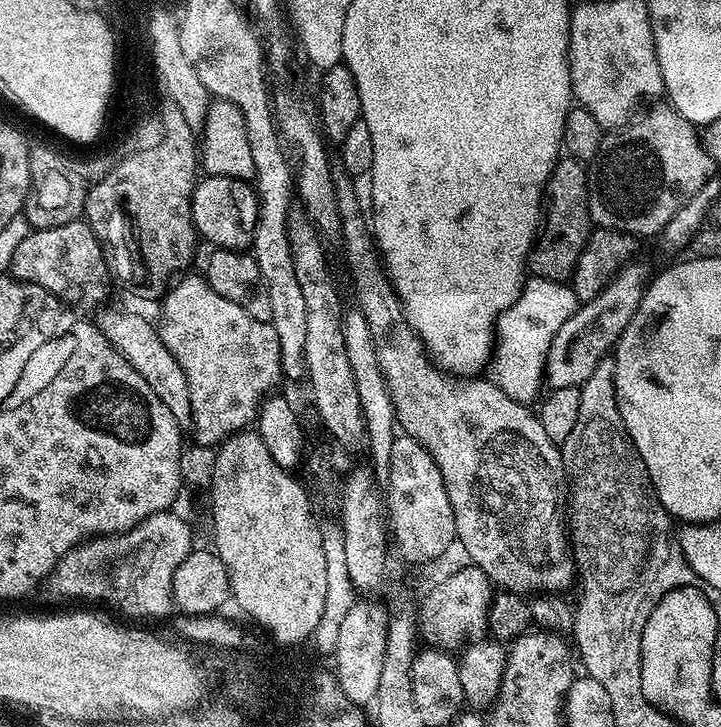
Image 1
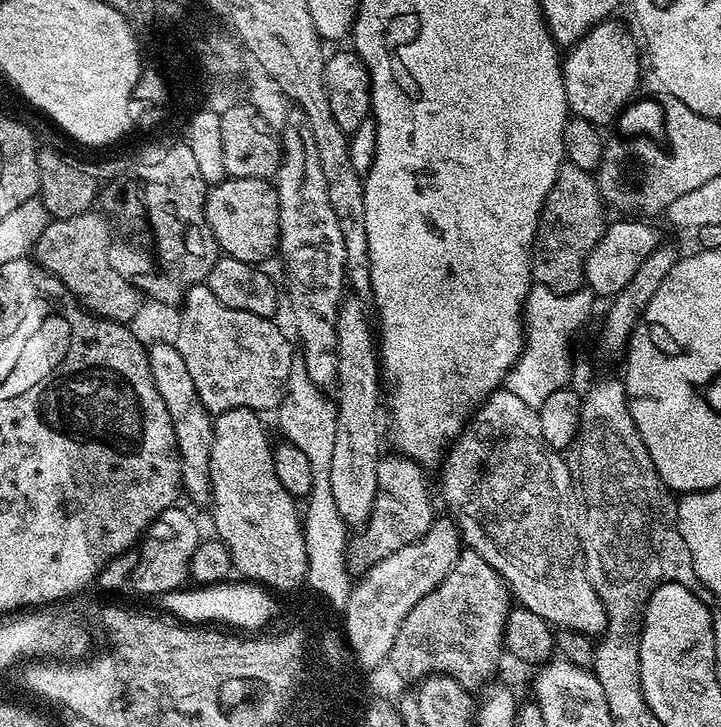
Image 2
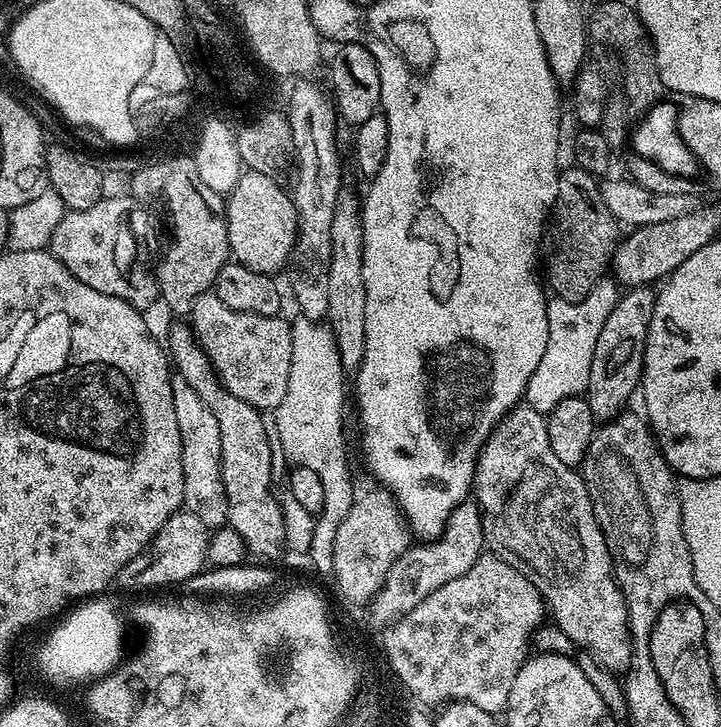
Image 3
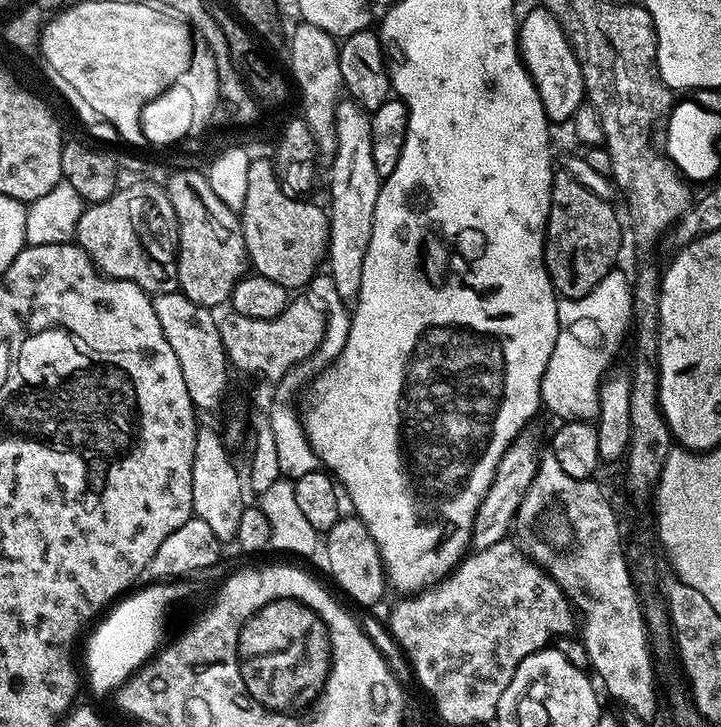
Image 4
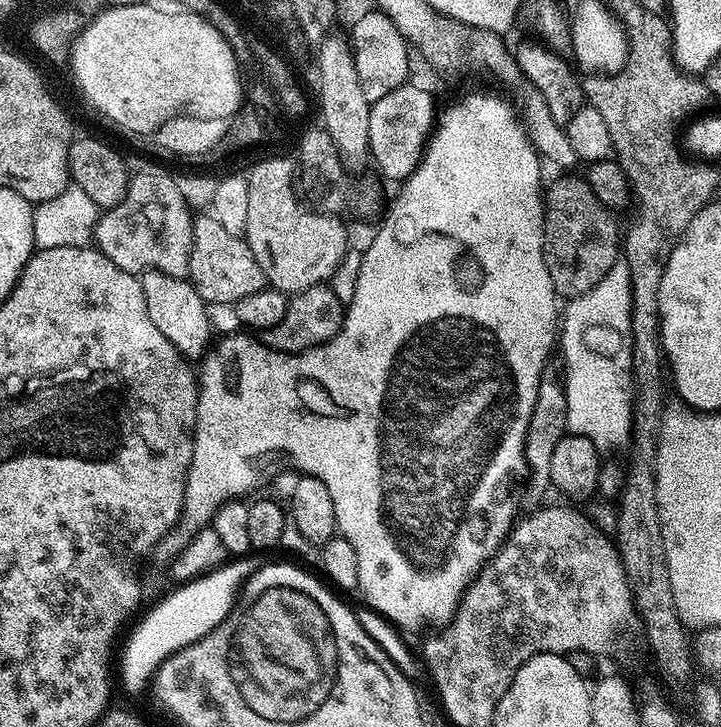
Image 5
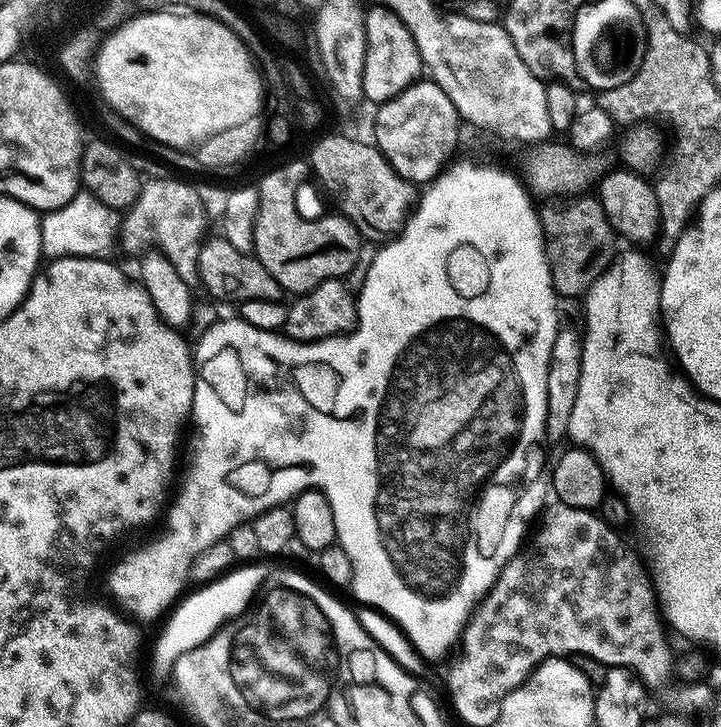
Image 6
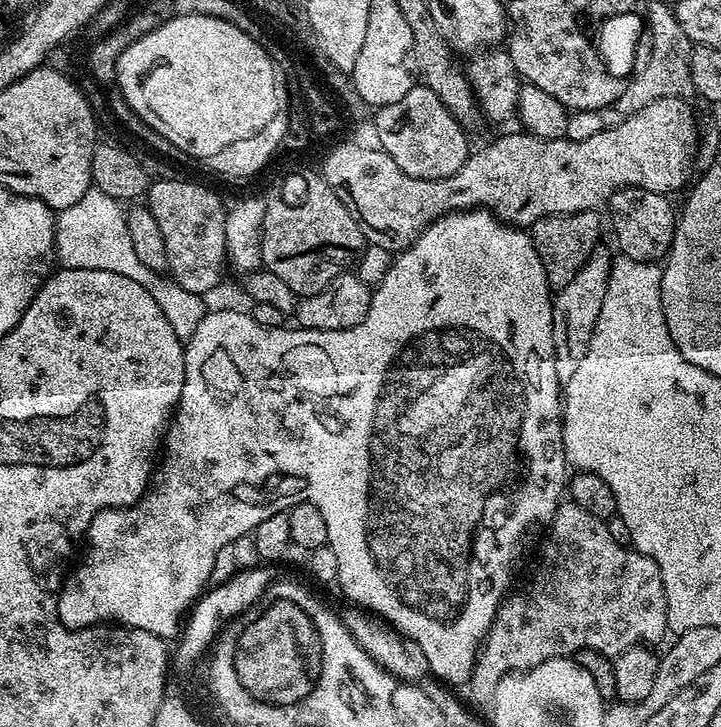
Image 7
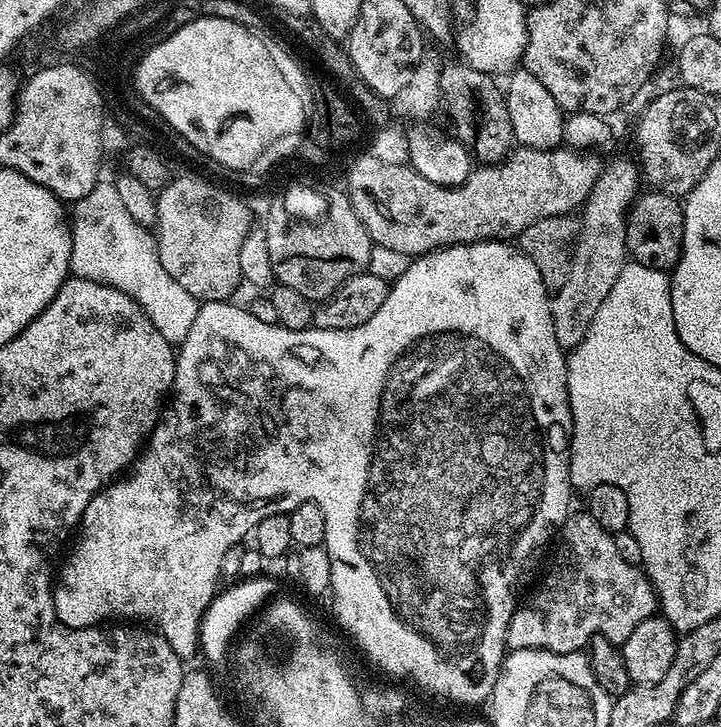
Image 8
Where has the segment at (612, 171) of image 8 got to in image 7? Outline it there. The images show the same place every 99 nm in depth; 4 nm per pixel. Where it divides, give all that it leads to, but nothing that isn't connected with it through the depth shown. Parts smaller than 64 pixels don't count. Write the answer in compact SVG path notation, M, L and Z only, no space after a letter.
M598 246L586 258L582 270L566 282L566 286L559 289L552 298L552 333L554 334L554 374L558 374L558 382L565 385L570 378L578 371L586 350L590 350L590 338L594 334L594 326L598 322L598 314L602 311L602 301L606 299L606 286L610 282L610 270L612 269L613 253L608 253L604 246Z

